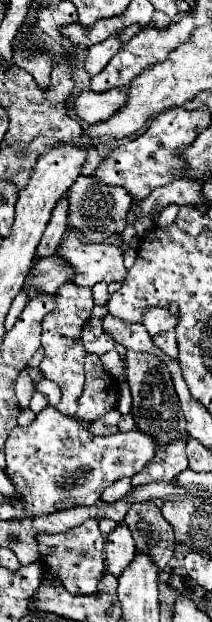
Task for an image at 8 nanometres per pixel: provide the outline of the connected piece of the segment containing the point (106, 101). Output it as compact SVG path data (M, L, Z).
M120 86L120 88L112 88L108 92L82 92L76 102L74 108L78 112L78 116L90 124L98 124L104 122L106 118L114 116L116 110L120 110L128 100L128 86Z

